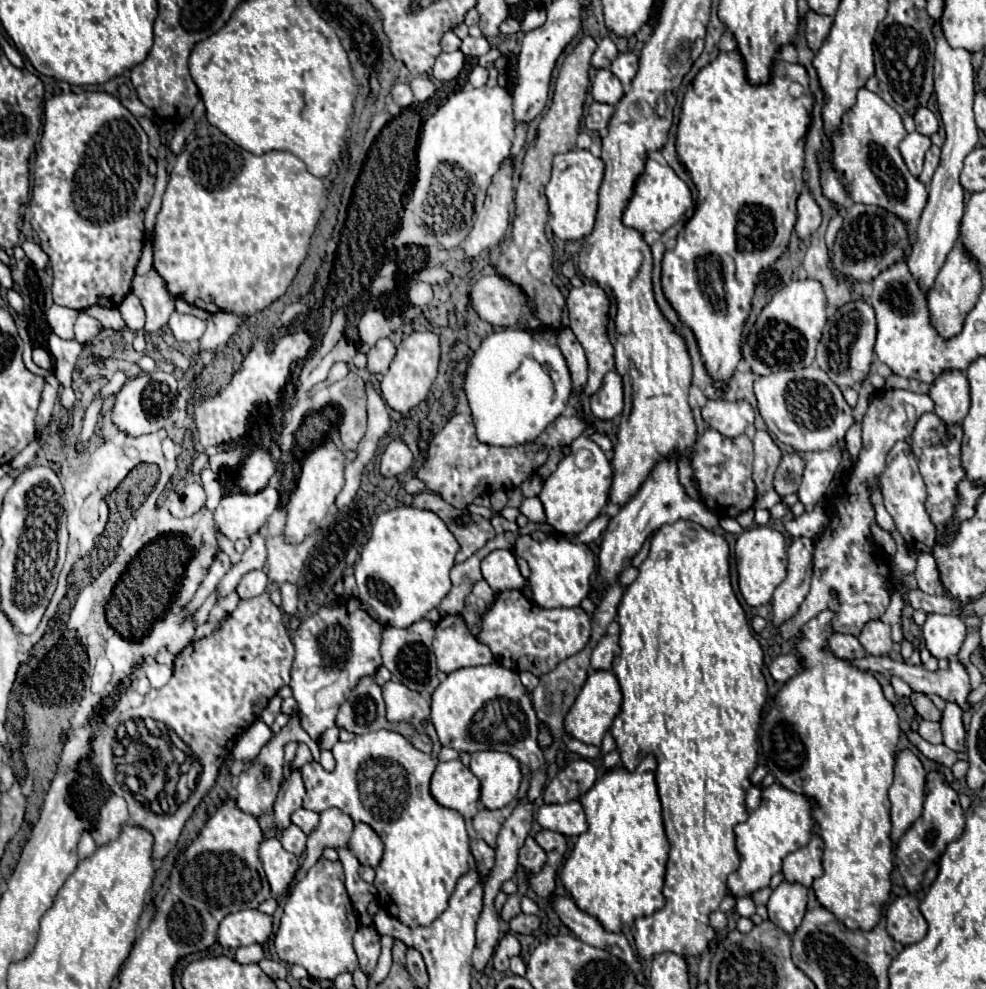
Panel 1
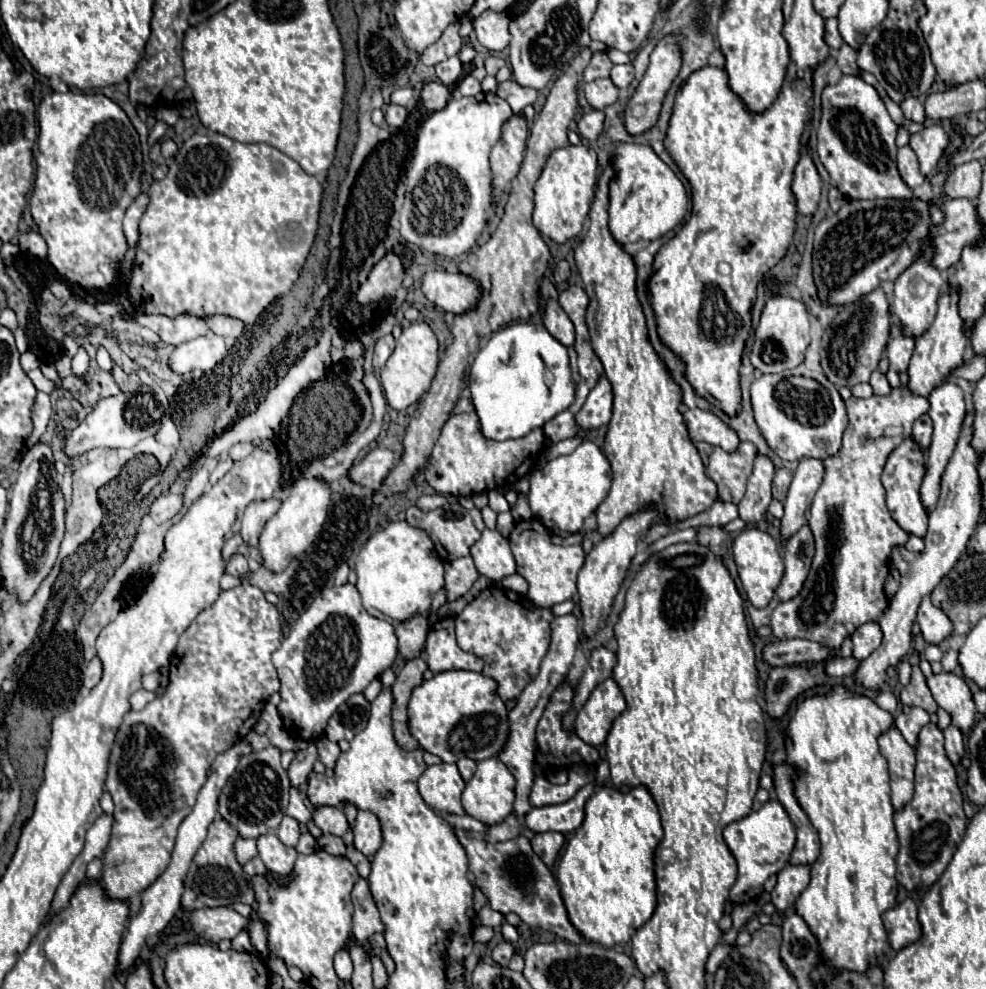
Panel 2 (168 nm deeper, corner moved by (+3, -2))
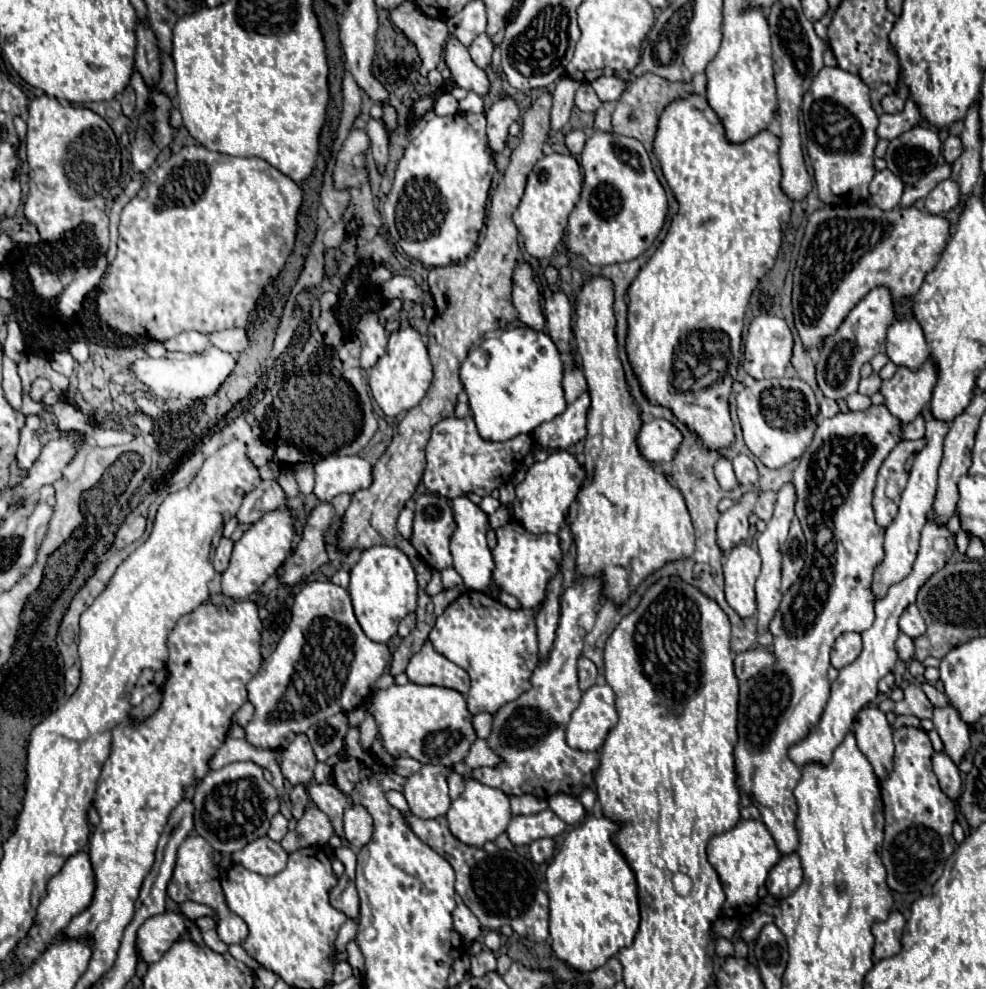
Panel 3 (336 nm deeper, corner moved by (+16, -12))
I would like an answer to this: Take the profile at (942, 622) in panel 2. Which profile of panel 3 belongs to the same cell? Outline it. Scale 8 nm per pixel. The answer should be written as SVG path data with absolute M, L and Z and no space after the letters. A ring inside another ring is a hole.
M910 604L904 610L904 614L900 616L900 630L904 634L908 634L910 638L918 638L918 636L926 634L926 622L924 622L916 604Z

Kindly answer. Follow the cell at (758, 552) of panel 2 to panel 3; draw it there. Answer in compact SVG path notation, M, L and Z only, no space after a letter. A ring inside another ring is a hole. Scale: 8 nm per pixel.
M744 542L734 546L724 562L726 600L742 618L750 618L756 614L754 584L758 574L760 574L758 552Z

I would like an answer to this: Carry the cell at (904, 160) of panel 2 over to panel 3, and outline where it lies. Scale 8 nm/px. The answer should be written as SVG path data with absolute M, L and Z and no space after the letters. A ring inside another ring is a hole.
M888 168L876 172L870 184L872 202L882 210L898 208L902 192L904 192L904 182L900 182L900 178L896 178L896 174L892 174Z

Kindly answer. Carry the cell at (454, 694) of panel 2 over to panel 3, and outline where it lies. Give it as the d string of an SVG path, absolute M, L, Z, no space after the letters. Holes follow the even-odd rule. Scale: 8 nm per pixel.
M408 682L406 686L392 684L374 694L368 710L374 714L384 748L394 756L410 756L422 764L454 766L466 760L472 744L478 740L472 726L472 714L466 706L464 694L444 686L420 686Z

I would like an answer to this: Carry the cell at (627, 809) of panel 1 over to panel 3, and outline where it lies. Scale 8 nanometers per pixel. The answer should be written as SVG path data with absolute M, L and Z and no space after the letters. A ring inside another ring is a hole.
M588 814L578 828L572 828L562 850L554 856L546 870L548 898L550 898L550 938L552 952L558 960L574 966L576 970L588 972L606 964L620 948L630 946L640 924L638 886L632 868L628 866L624 854L614 844L614 834L620 824L606 818Z

